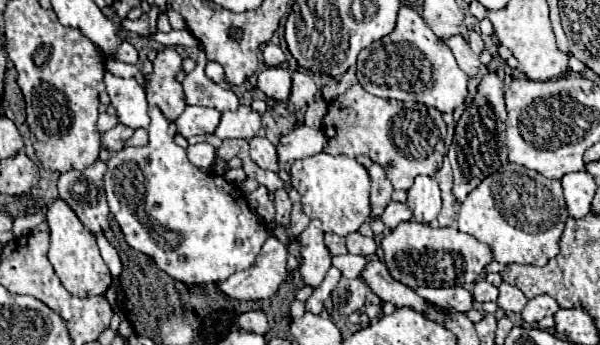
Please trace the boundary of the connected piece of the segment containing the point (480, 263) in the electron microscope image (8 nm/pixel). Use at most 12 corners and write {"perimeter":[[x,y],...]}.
{"perimeter":[[417,221],[383,241],[385,265],[415,289],[471,285],[491,249],[457,227]]}

